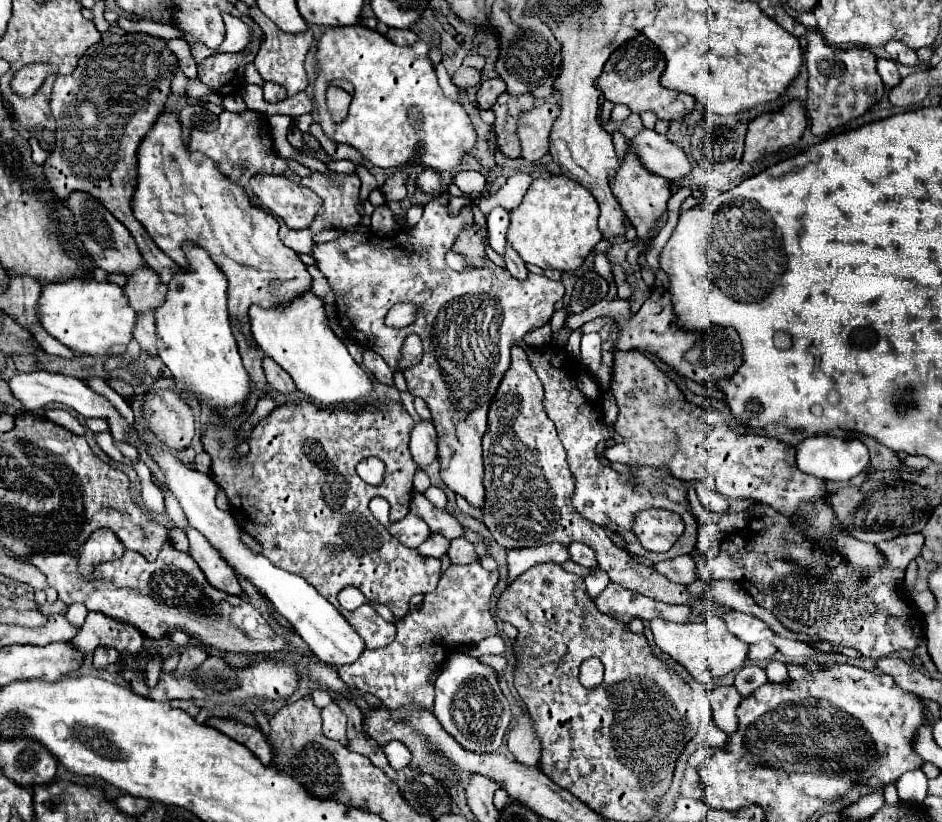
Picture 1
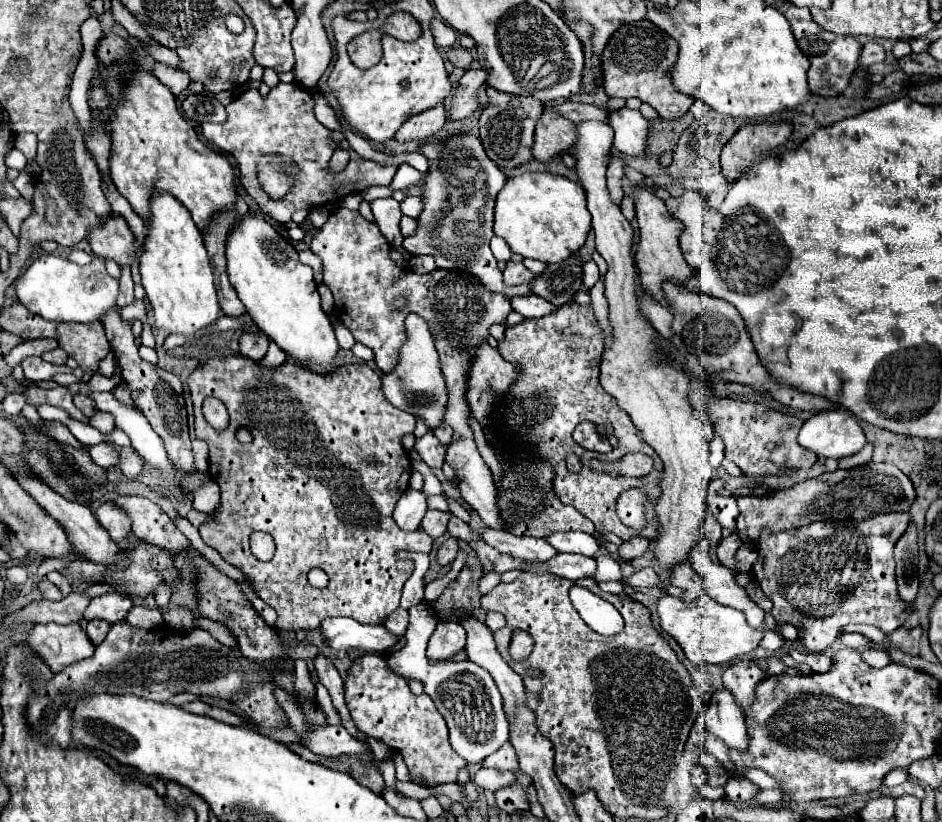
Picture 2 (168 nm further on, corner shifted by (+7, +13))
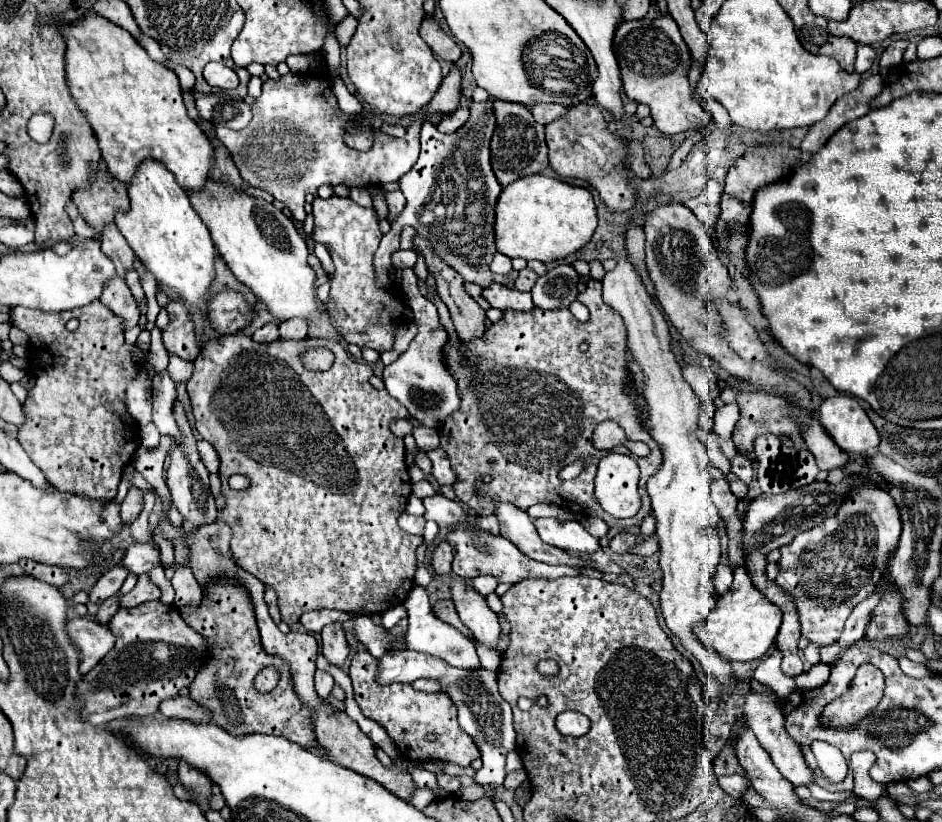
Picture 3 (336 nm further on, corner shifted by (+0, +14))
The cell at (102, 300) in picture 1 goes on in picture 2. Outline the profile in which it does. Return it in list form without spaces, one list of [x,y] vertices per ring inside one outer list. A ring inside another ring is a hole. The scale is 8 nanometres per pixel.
[[[40,254],[16,282],[18,302],[32,314],[50,322],[102,322],[108,310],[116,308],[118,282],[108,276],[104,260],[94,256],[90,264],[80,266],[58,254]]]

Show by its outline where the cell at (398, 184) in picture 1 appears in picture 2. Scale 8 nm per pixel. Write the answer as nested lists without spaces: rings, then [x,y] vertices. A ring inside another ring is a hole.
[[[438,104],[434,110],[426,110],[426,114],[416,114],[414,118],[408,118],[408,122],[402,124],[394,138],[398,142],[418,142],[420,146],[430,136],[434,136],[444,126],[444,122],[444,104]]]

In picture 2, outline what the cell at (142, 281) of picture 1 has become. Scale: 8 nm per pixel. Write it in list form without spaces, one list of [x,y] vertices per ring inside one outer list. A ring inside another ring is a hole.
[[[118,214],[110,216],[108,226],[102,226],[102,230],[90,232],[90,248],[100,258],[110,258],[118,262],[122,268],[130,268],[132,262],[140,256],[140,252],[134,246],[134,234],[130,232],[126,220]]]

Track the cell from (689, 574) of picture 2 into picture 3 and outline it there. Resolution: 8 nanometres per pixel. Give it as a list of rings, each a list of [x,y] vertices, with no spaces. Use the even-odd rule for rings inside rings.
[[[721,563],[717,569],[719,569],[719,571],[717,571],[717,577],[715,577],[715,587],[717,587],[717,591],[719,591],[721,595],[725,595],[725,593],[731,591],[733,569],[731,569],[729,565],[723,565],[723,563]]]

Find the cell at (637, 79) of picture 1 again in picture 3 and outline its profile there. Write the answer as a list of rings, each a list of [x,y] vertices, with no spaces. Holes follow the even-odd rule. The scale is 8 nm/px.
[[[663,15],[659,19],[643,17],[637,21],[623,21],[617,27],[613,49],[615,49],[617,63],[619,63],[625,95],[631,101],[645,103],[651,109],[655,127],[663,135],[697,131],[711,123],[709,111],[705,111],[693,99],[691,85],[687,81],[687,73],[691,67],[691,55],[671,15]]]

